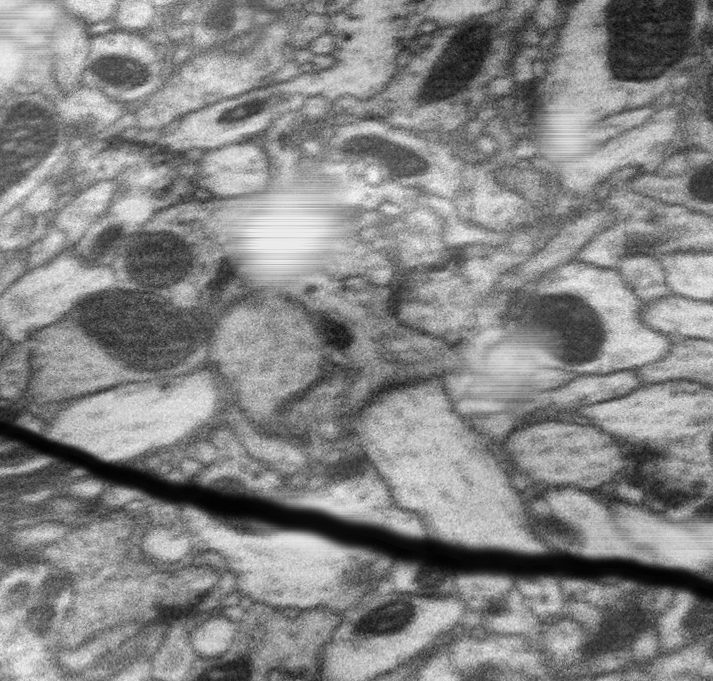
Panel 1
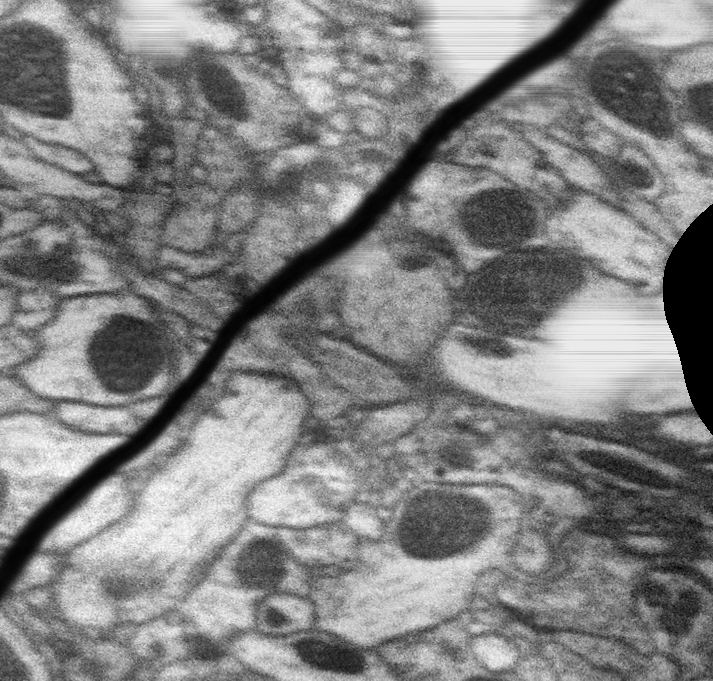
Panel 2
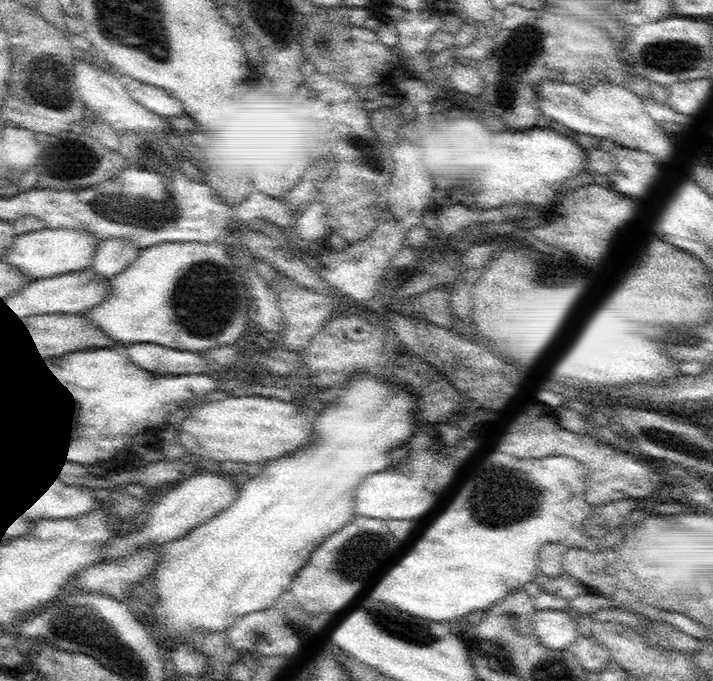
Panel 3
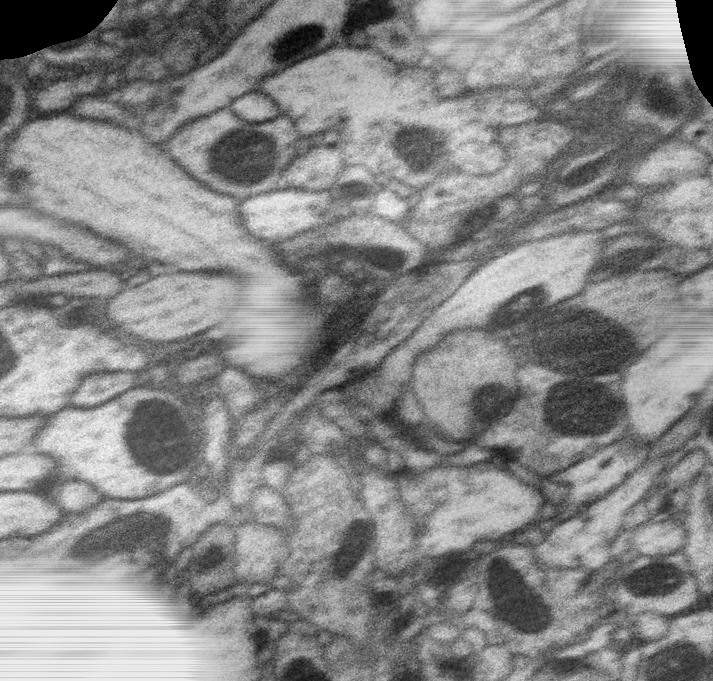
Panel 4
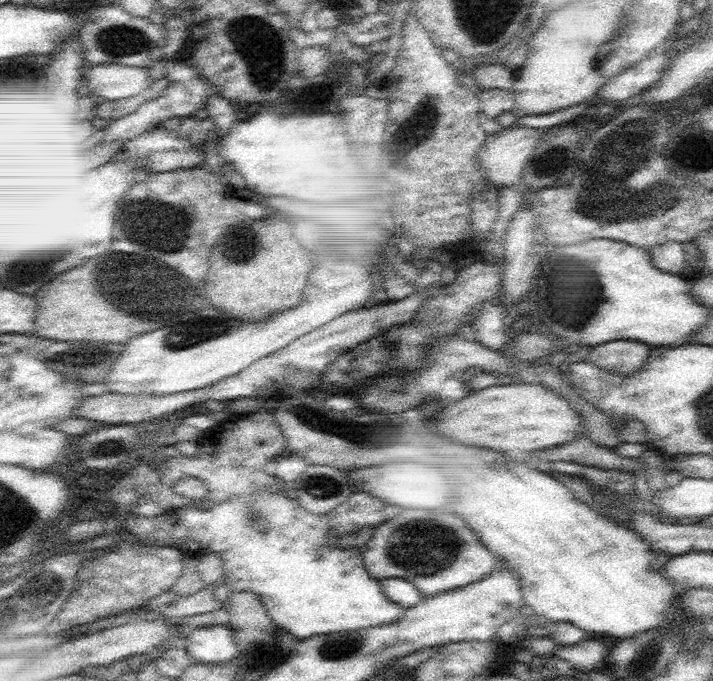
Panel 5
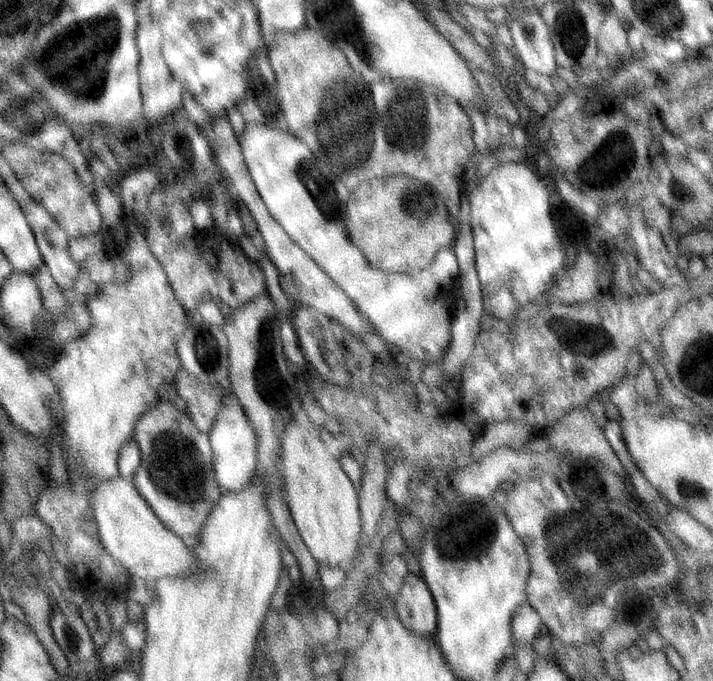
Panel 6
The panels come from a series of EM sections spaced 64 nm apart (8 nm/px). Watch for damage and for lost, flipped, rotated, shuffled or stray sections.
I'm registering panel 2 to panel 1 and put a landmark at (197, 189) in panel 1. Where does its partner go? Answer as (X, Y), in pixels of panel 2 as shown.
(454, 150)

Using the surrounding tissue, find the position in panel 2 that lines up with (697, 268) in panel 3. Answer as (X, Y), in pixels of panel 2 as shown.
(623, 291)

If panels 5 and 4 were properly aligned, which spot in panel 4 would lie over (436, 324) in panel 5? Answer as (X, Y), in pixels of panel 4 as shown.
(281, 375)

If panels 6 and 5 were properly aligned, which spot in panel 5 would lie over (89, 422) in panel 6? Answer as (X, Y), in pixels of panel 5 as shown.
(355, 619)

